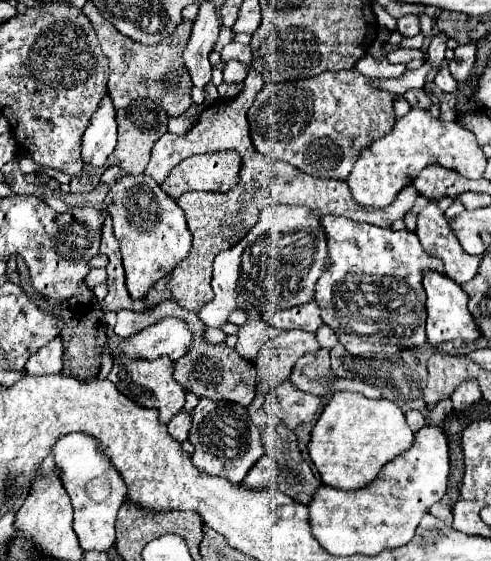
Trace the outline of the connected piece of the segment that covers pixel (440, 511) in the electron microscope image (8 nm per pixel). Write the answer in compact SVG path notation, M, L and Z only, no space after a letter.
M435 503L431 509L429 509L429 513L433 515L433 517L437 517L437 519L441 519L441 521L445 521L449 527L451 527L451 509L445 505L445 503Z

